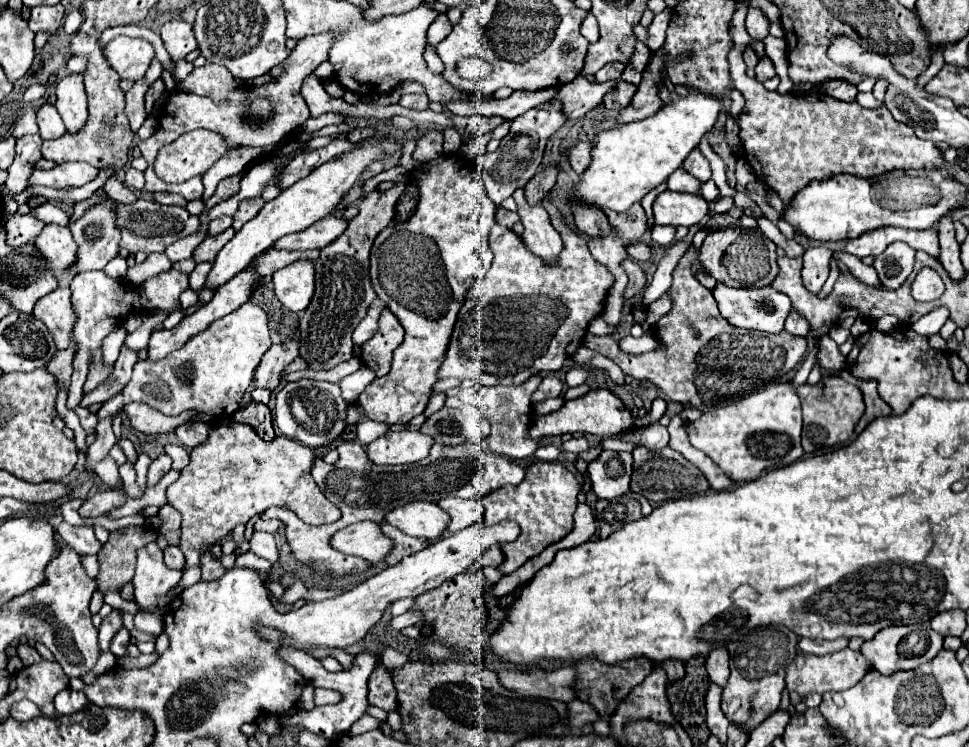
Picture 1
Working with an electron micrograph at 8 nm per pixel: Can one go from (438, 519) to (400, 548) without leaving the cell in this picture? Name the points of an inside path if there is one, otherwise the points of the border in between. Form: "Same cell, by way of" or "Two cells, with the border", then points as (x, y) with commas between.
Two cells, with the border (385, 521), (408, 536), (422, 537), (430, 542)

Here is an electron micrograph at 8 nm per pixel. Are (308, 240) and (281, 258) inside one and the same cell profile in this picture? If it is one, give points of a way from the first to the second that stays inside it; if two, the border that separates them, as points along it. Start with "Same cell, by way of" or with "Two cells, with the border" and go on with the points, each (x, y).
Two cells, with the border (273, 248), (276, 250), (287, 250), (288, 252), (310, 250), (319, 251)

